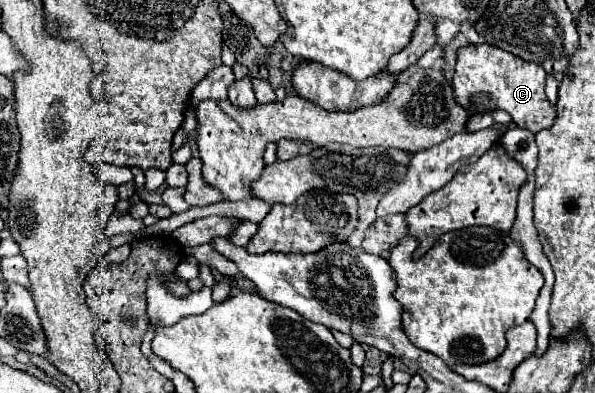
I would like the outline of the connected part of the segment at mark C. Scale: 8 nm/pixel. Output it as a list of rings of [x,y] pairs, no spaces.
[[[470,44],[458,50],[458,62],[452,78],[454,100],[468,110],[468,114],[484,114],[492,110],[504,110],[512,116],[518,128],[540,132],[550,128],[556,118],[556,108],[544,94],[546,72],[534,62],[526,62],[506,50],[490,44]]]

